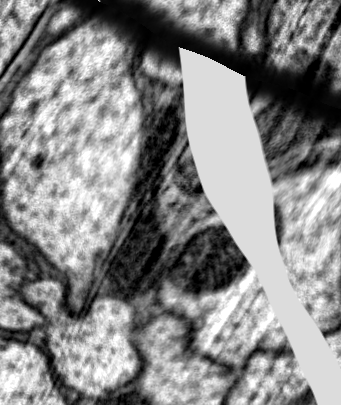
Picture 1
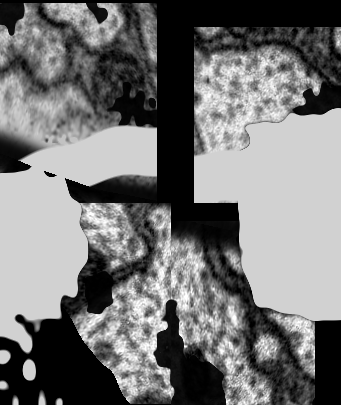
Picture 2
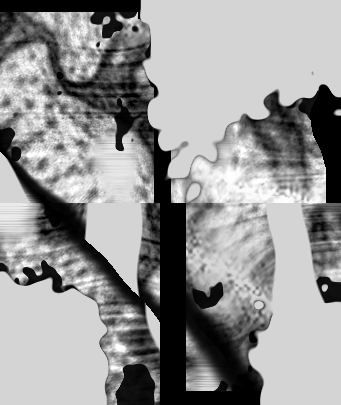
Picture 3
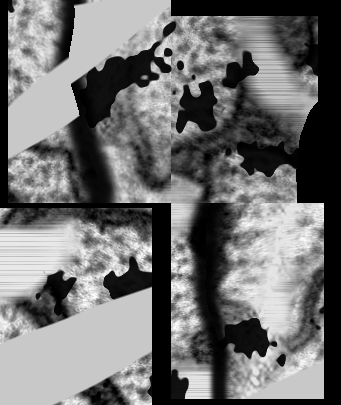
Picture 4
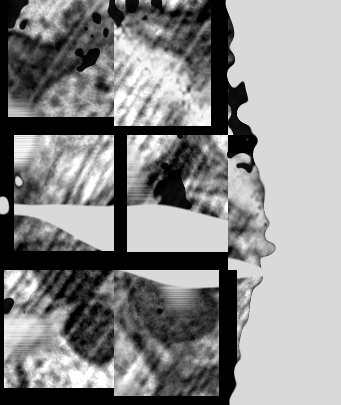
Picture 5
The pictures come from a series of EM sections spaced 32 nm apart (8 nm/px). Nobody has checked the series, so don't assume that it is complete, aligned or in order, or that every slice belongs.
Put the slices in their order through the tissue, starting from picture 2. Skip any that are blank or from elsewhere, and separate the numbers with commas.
2, 1, 3, 5, 4

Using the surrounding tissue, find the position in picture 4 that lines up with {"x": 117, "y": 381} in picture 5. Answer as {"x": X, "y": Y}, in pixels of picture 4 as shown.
{"x": 47, "y": 18}

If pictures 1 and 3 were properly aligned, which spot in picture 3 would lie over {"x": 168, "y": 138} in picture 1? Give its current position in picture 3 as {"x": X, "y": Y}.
{"x": 153, "y": 208}

